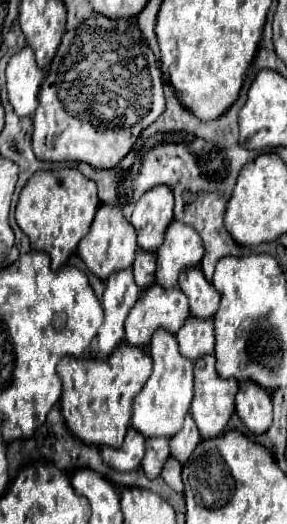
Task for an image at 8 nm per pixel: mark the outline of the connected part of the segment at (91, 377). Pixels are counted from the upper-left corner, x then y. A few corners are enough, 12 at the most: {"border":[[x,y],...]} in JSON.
{"border":[[145,349],[65,357],[61,413],[85,445],[123,443]]}

